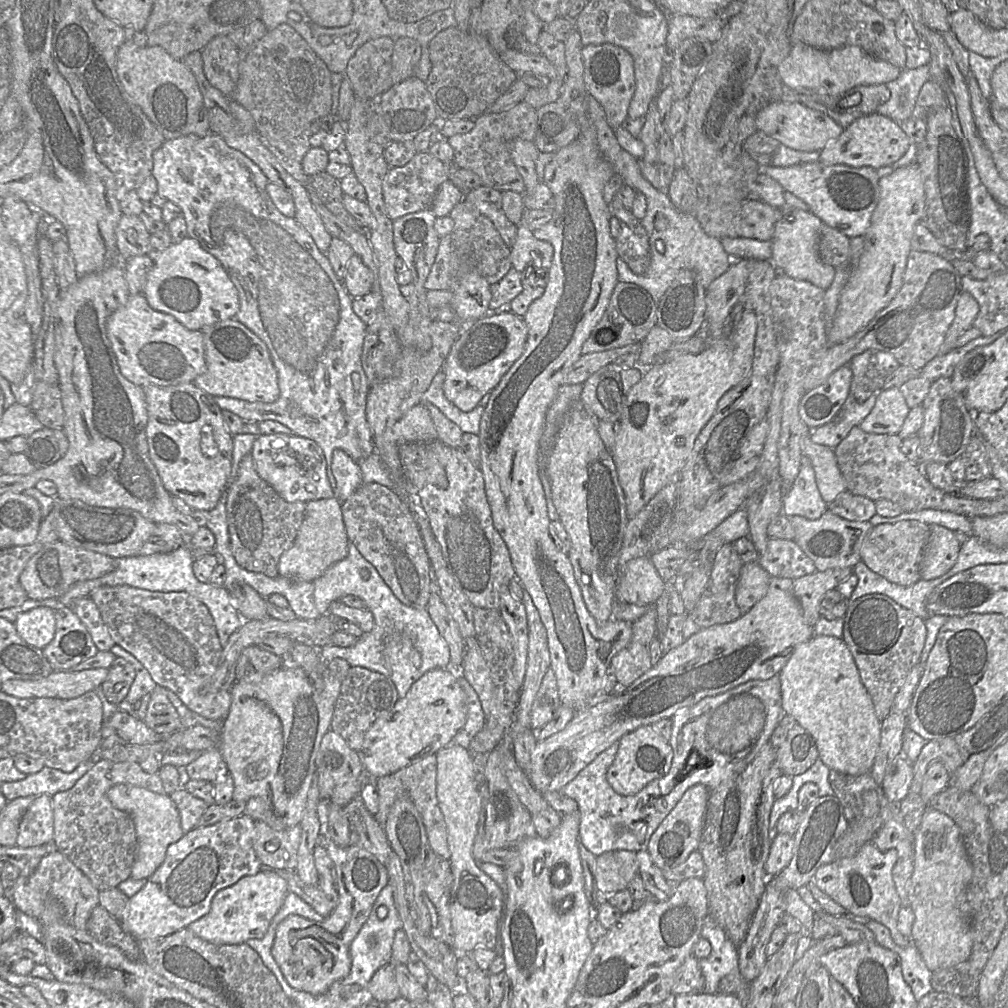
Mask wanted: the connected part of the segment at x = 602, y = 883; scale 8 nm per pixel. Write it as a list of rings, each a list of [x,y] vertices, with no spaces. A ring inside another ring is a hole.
[[[610,850],[596,856],[596,885],[604,896],[627,889],[637,875],[639,863],[634,851]]]

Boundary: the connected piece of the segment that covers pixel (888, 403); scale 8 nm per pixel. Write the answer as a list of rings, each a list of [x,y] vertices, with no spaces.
[[[899,388],[883,389],[876,394],[873,409],[859,427],[870,434],[896,435],[909,411],[910,408]]]

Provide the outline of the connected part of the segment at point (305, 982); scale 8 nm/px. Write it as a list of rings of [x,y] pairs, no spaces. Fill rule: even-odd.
[[[328,831],[327,835],[323,836],[326,839],[329,856],[334,863],[334,881],[338,892],[337,905],[331,914],[320,922],[308,920],[298,915],[286,917],[276,929],[276,936],[271,949],[272,956],[288,984],[296,990],[312,995],[325,994],[334,982],[344,979],[350,973],[350,944],[368,919],[380,891],[389,881],[387,867],[363,847],[359,845],[338,847],[330,843]]]

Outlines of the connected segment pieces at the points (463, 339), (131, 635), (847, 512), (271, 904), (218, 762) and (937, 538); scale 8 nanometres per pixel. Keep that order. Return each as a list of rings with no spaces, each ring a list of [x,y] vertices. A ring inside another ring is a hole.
[[[512,311],[485,316],[474,323],[461,323],[461,332],[444,362],[443,392],[463,412],[472,411],[482,397],[491,392],[503,375],[522,355],[528,329],[522,317]]]
[[[128,585],[101,586],[94,589],[89,597],[98,607],[115,643],[135,656],[158,686],[174,692],[196,714],[210,720],[224,721],[232,701],[230,690],[200,694],[201,687],[215,673],[223,651],[214,620],[205,604],[183,591],[157,592]]]
[[[847,490],[830,502],[827,510],[849,521],[869,521],[876,514],[875,501]]]
[[[264,867],[257,874],[244,876],[220,890],[212,900],[210,911],[187,928],[214,944],[235,945],[246,943],[249,939],[261,939],[288,892],[286,880],[277,871]]]
[[[218,747],[204,751],[201,756],[185,767],[190,780],[204,780],[216,783],[228,775],[227,765]]]
[[[931,524],[920,563],[920,578],[932,580],[948,572],[956,563],[961,546],[952,530]]]

